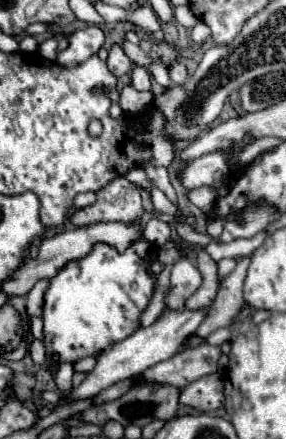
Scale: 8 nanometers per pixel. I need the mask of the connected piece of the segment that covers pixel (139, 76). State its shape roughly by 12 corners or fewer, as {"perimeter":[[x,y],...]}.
{"perimeter":[[143,67],[133,69],[131,85],[139,91],[151,89],[151,77]]}

